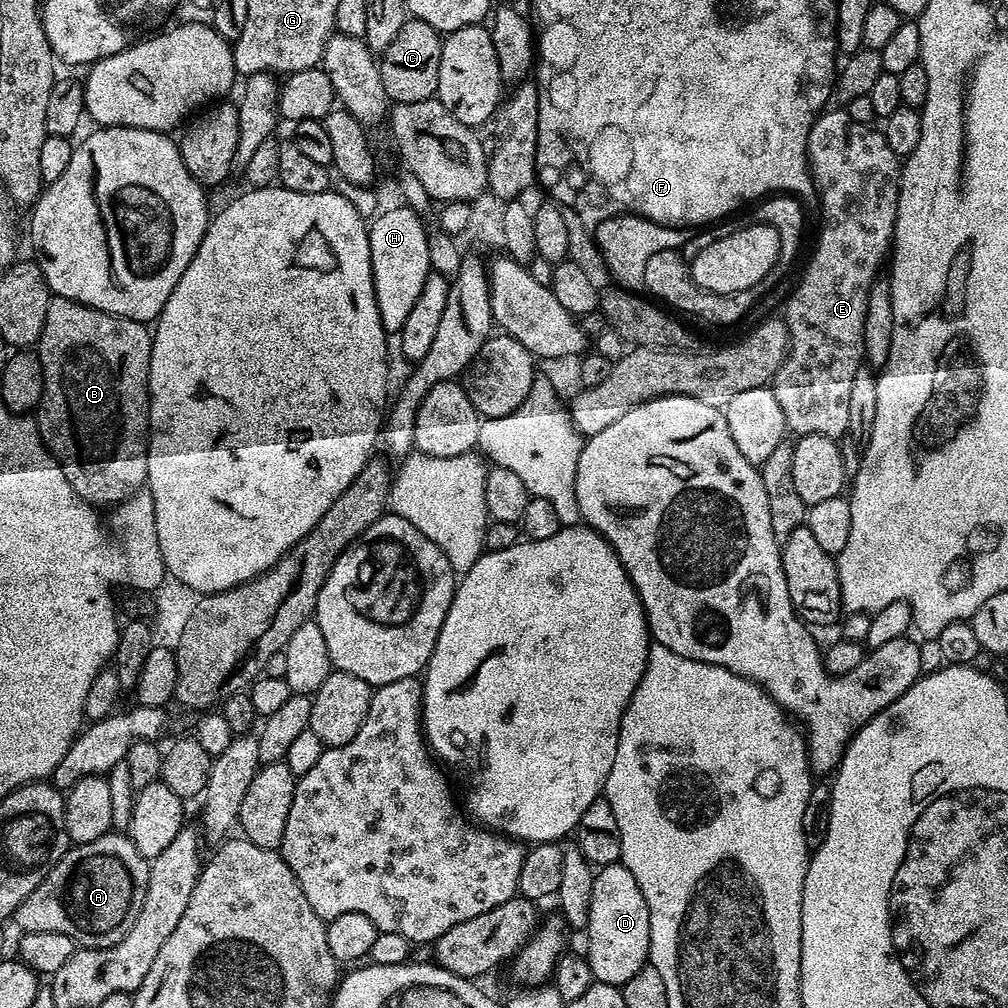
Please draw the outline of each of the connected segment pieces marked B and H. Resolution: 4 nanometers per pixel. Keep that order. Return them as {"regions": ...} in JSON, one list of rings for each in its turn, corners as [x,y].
{"regions":[[[[52,296],[38,341],[44,389],[34,419],[42,442],[62,465],[66,482],[88,504],[100,510],[129,500],[148,482],[148,375],[152,332],[147,323]]],[[[404,205],[369,223],[368,241],[375,298],[384,331],[389,334],[398,334],[406,324],[407,315],[414,308],[422,286],[431,273],[427,242],[429,231],[423,222],[421,215]]]]}

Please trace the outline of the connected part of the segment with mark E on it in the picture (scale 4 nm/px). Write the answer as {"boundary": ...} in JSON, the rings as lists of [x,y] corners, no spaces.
{"boundary":[[[828,110],[817,116],[808,135],[808,166],[820,204],[820,237],[804,268],[804,277],[797,282],[782,313],[788,328],[788,353],[770,381],[774,398],[778,398],[778,406],[782,406],[782,415],[786,417],[788,432],[796,432],[797,437],[820,434],[839,441],[840,435],[843,437],[847,433],[850,389],[854,374],[858,374],[865,363],[862,326],[866,326],[866,304],[896,237],[902,167],[901,157],[886,146],[883,131],[876,129],[875,132],[874,129],[851,120],[847,111]]]}

